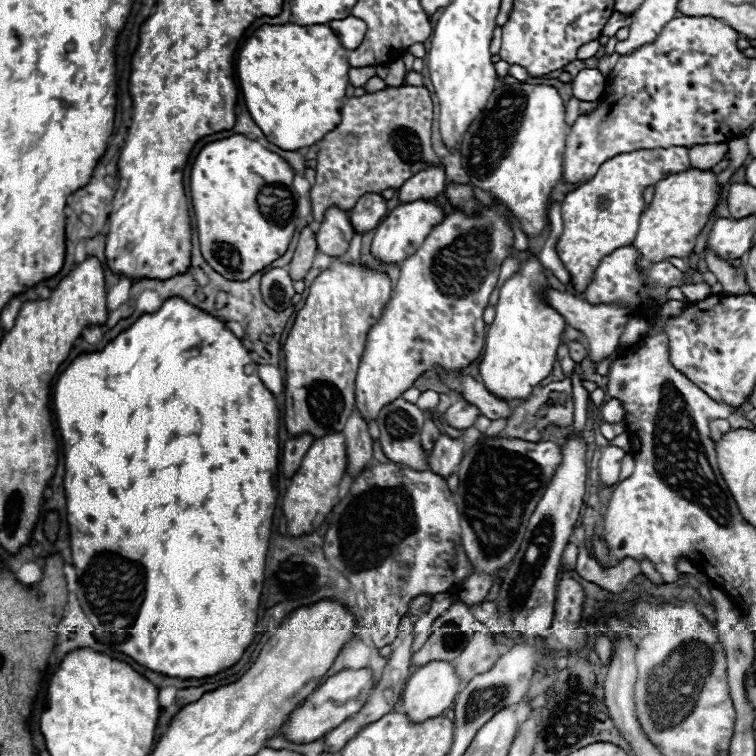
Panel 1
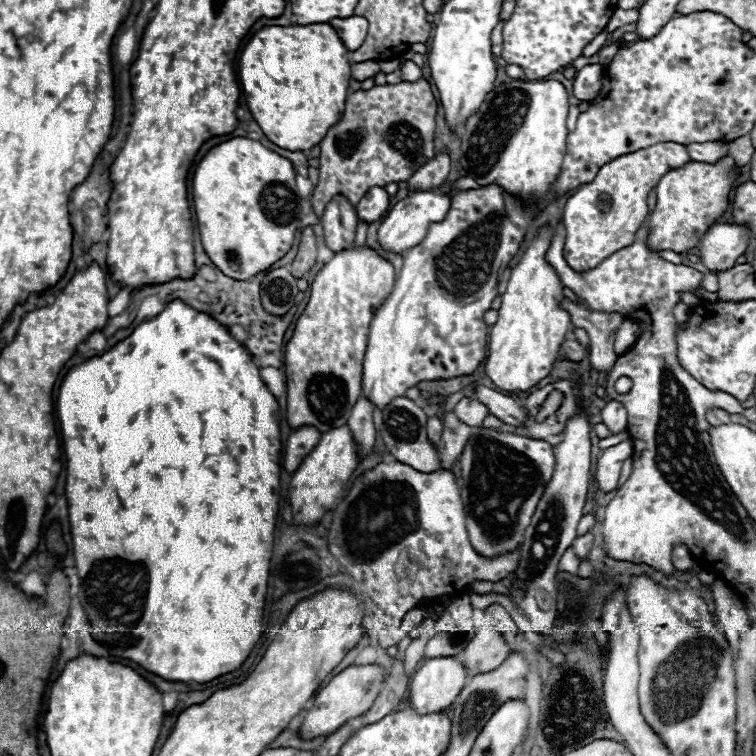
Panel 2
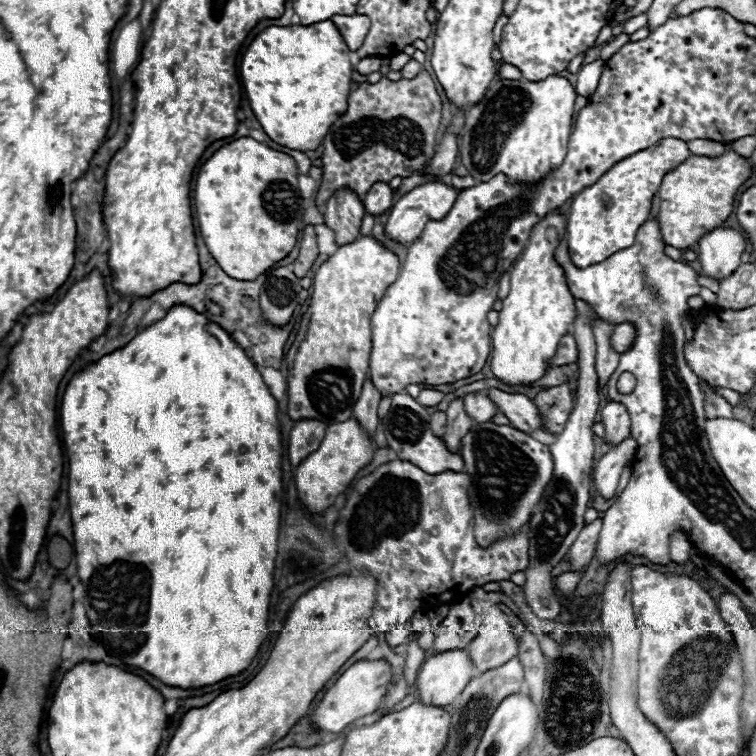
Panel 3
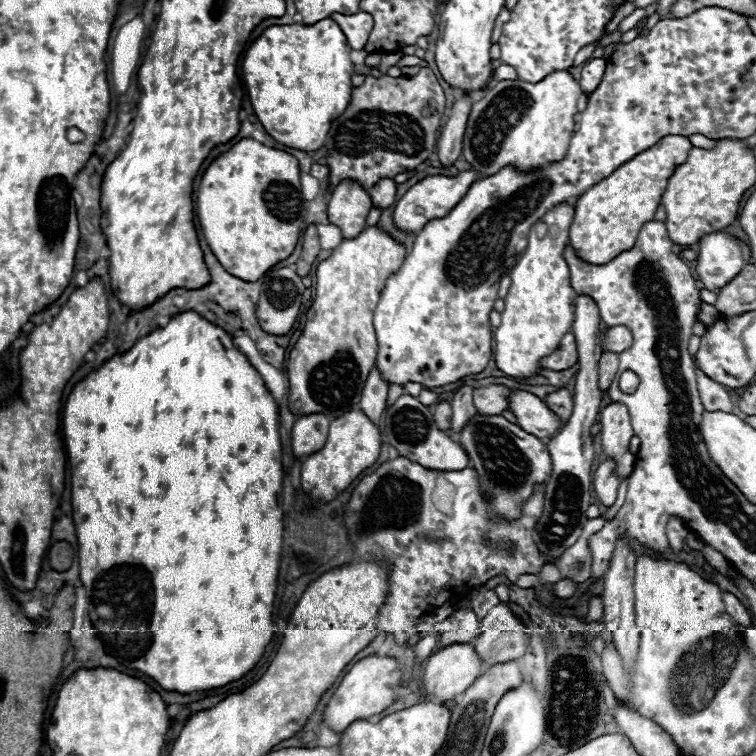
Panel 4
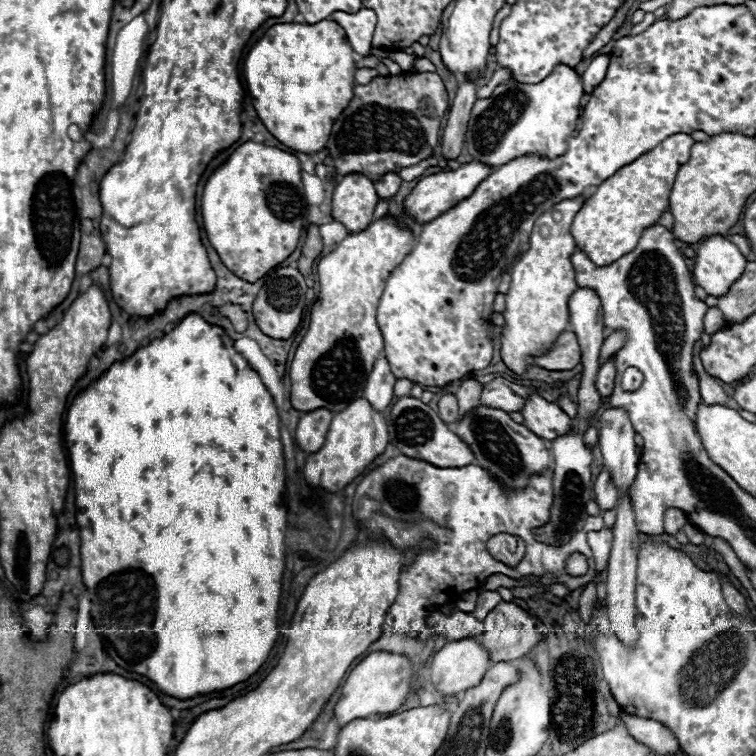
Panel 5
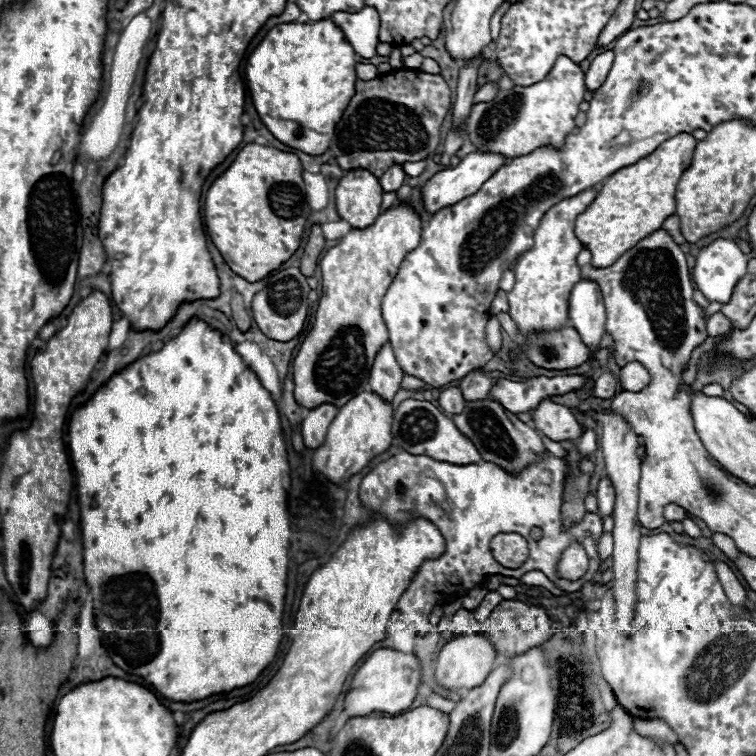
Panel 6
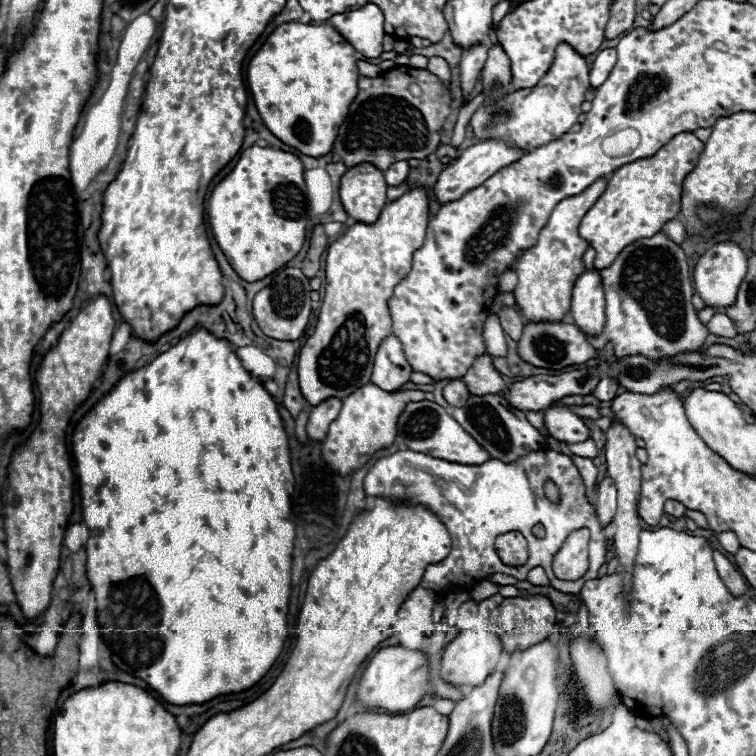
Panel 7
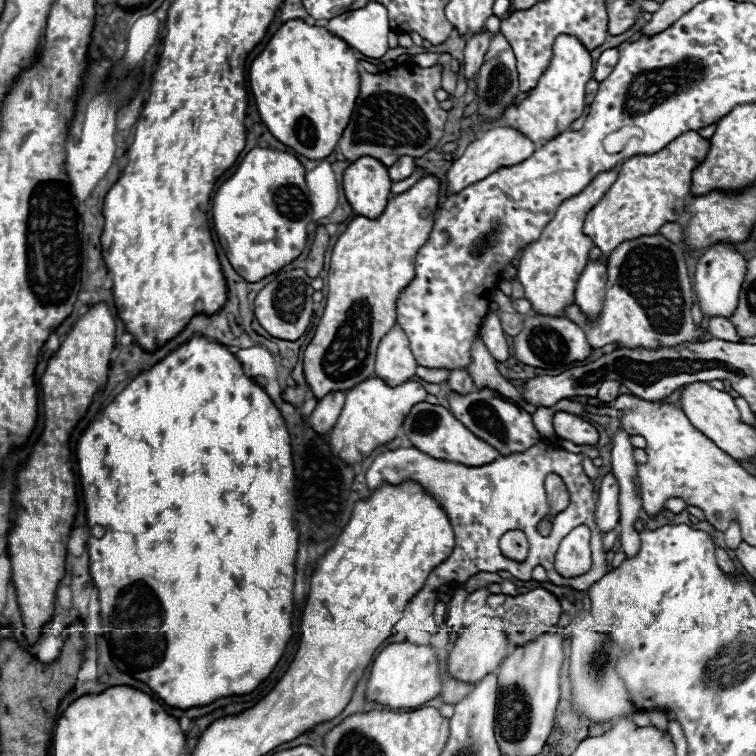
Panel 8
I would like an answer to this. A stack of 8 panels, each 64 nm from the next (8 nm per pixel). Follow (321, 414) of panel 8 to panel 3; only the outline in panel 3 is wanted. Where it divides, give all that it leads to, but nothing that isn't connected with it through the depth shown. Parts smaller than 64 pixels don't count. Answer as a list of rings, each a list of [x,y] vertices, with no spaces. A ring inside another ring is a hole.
[[[320,420],[296,422],[288,438],[290,466],[296,468],[308,454],[312,454],[320,446],[322,438],[324,438],[324,422]]]

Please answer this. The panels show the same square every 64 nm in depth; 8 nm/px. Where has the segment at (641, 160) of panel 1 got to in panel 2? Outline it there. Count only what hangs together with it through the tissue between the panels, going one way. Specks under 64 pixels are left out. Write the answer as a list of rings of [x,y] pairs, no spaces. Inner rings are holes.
[[[662,142],[650,148],[642,148],[604,164],[596,178],[580,186],[564,204],[562,222],[566,228],[564,260],[574,272],[586,272],[596,268],[604,258],[634,242],[636,232],[642,228],[648,216],[648,192],[670,170],[682,168],[690,162],[688,150],[682,144]]]

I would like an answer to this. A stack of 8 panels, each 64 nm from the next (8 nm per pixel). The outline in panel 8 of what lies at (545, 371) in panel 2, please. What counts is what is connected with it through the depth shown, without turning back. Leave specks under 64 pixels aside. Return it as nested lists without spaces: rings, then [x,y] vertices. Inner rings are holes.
[[[618,168],[600,172],[580,194],[564,200],[558,206],[554,218],[542,230],[540,238],[522,250],[516,278],[522,284],[524,298],[532,304],[534,314],[562,316],[562,312],[574,302],[576,280],[588,262],[590,248],[594,246],[594,242],[582,232],[584,218],[594,208],[594,204],[598,204],[598,200],[606,194],[606,190],[612,186],[612,182],[616,180],[616,174],[618,174]]]

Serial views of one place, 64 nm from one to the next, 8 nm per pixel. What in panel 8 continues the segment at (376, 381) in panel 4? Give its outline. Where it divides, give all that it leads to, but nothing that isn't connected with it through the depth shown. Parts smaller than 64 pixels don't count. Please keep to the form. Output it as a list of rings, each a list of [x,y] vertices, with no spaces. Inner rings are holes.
[[[394,326],[378,344],[374,376],[382,378],[388,386],[398,386],[400,382],[414,378],[416,368],[406,334]]]

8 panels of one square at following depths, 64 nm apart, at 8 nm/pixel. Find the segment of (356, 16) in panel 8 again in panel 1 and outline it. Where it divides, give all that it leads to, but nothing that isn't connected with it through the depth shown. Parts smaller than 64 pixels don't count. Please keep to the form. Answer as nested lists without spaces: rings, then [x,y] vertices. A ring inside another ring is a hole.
[[[348,16],[344,20],[332,20],[332,22],[328,22],[328,26],[338,34],[340,44],[346,50],[354,50],[356,46],[360,46],[360,42],[364,40],[364,34],[366,34],[364,20],[360,20],[356,16]]]

